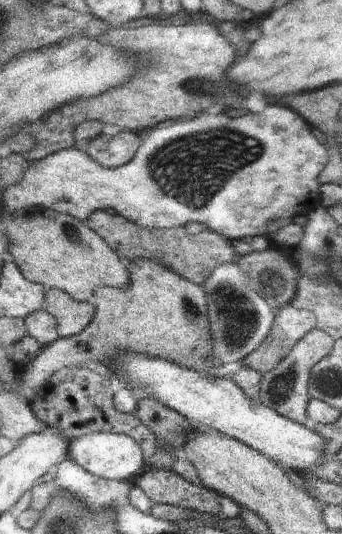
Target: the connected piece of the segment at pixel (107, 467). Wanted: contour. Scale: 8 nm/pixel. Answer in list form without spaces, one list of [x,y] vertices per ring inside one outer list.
[[[98,431],[79,438],[73,438],[69,452],[70,458],[72,458],[78,466],[81,466],[84,470],[91,472],[93,475],[98,475],[102,478],[125,481],[126,478],[130,478],[130,476],[134,476],[134,474],[139,476],[145,469],[143,454],[139,444],[133,438],[130,438],[130,436],[121,435],[120,433]]]

